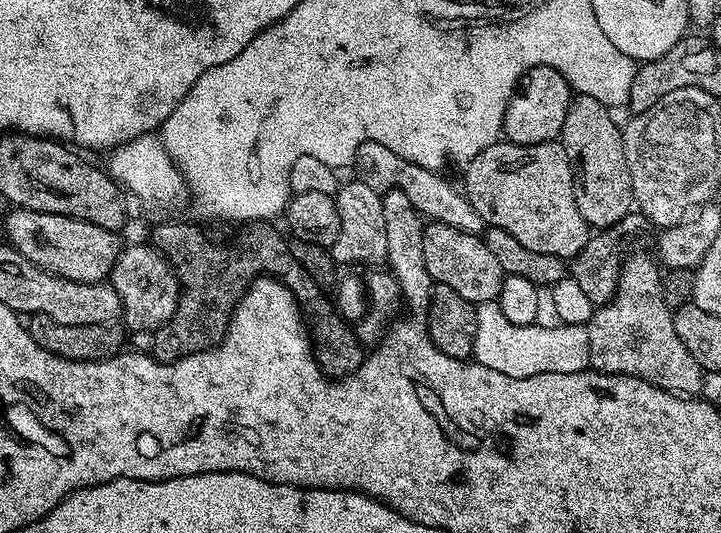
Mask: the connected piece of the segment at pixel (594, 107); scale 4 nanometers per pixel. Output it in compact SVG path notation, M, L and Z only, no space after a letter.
M577 95L568 105L566 122L562 122L562 130L558 137L566 150L566 158L572 164L572 189L578 206L578 214L588 223L589 229L603 230L614 226L627 214L633 211L632 183L630 182L630 170L626 166L626 154L624 153L624 133L621 125L612 121L613 113L598 98Z

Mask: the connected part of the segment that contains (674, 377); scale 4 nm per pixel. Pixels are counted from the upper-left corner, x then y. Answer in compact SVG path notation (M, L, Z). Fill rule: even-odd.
M635 250L625 255L624 265L620 268L618 286L611 302L599 305L586 323L590 338L590 365L598 372L609 372L615 376L633 376L645 380L654 387L666 390L675 396L699 397L704 387L702 370L696 365L694 358L690 358L690 350L682 346L682 338L678 338L678 330L674 330L673 309L668 308L664 301L661 265L651 255L649 256Z

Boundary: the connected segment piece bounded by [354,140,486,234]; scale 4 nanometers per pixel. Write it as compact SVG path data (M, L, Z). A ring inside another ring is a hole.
M369 140L356 151L355 168L355 179L359 183L370 186L370 190L381 194L393 190L401 192L406 198L410 198L410 202L414 202L420 215L429 221L473 234L485 231L486 225L478 214L478 210L474 210L474 206L470 206L463 191L457 185L455 188L440 172L431 172L428 168L414 166L414 162L406 162L406 158L398 158L398 154L394 154L394 150L386 150L386 146L373 140Z

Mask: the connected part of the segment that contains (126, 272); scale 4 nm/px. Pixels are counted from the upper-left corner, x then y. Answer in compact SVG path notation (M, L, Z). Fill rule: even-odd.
M151 243L132 244L121 251L119 258L114 262L110 283L118 294L122 309L122 320L129 329L155 333L174 314L180 297L180 283L172 265Z

